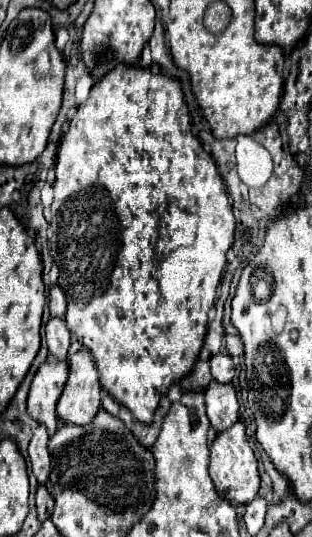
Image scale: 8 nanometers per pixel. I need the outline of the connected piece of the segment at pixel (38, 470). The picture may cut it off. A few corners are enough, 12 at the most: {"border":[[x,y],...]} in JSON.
{"border":[[39,427],[29,443],[29,459],[39,485],[51,473],[47,429]]}

